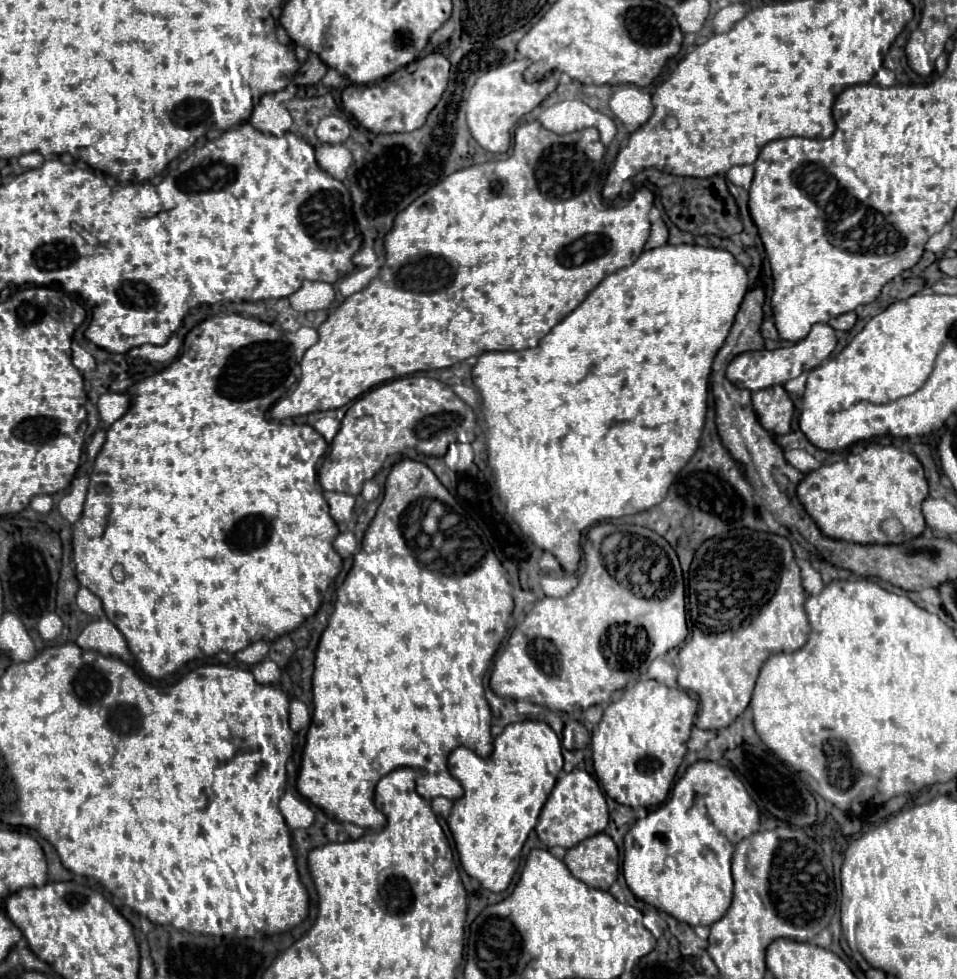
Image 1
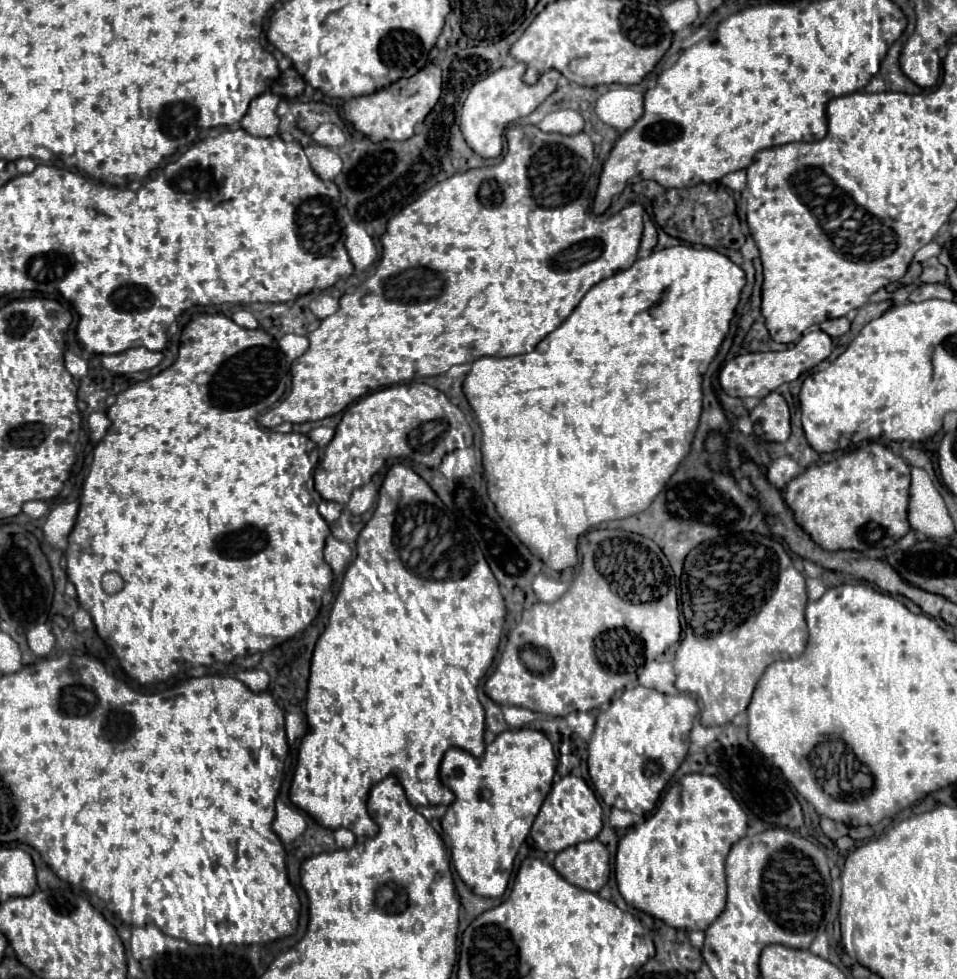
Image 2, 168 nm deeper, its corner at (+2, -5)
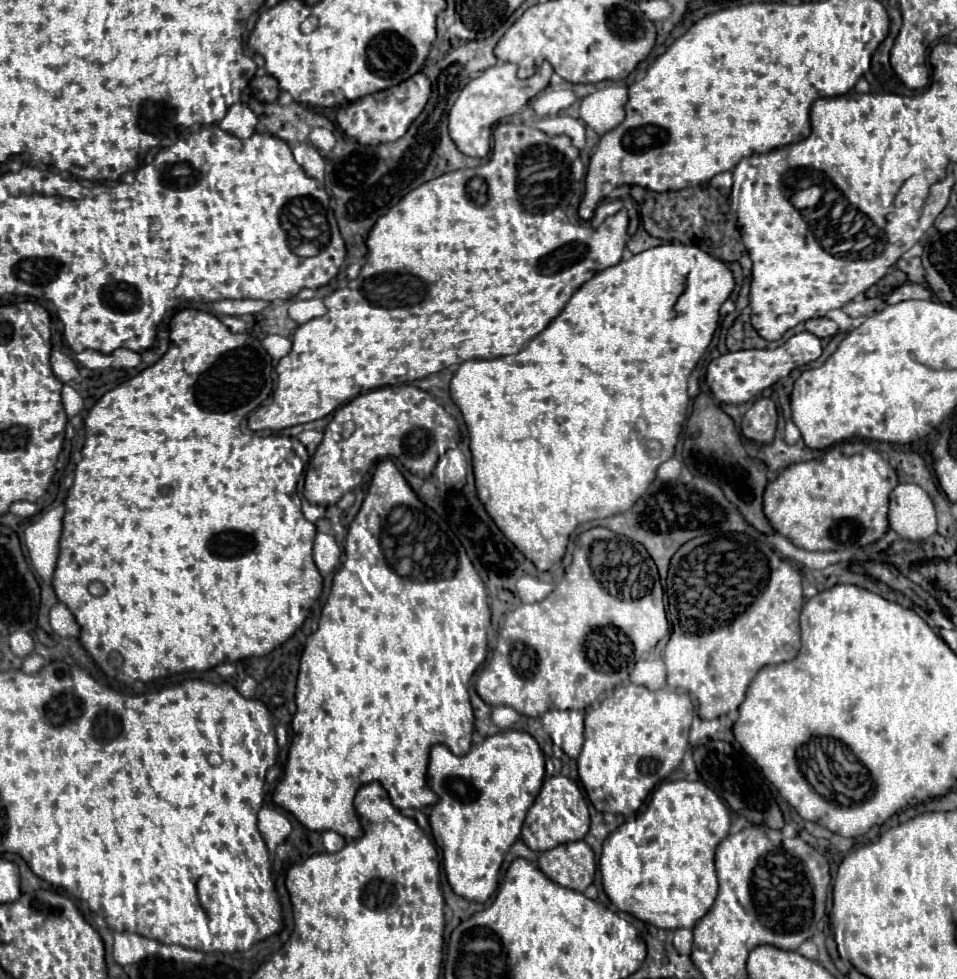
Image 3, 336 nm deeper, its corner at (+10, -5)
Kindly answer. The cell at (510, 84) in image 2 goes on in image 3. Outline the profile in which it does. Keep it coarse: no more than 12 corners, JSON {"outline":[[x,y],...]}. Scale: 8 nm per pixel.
{"outline":[[545,61],[519,79],[497,63],[449,111],[449,135],[469,157],[491,149],[493,125],[549,85]]}

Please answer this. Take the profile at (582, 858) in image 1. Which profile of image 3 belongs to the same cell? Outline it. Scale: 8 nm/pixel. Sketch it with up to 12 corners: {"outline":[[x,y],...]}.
{"outline":[[585,841],[539,855],[539,869],[561,887],[585,891],[595,855]]}

